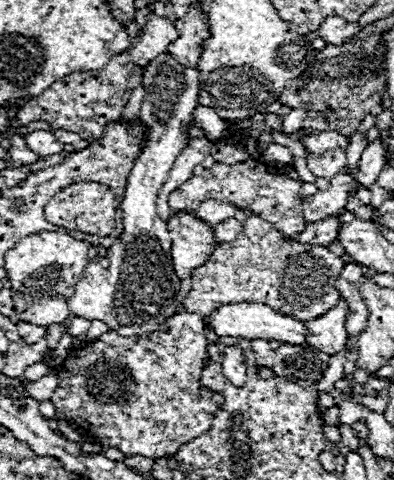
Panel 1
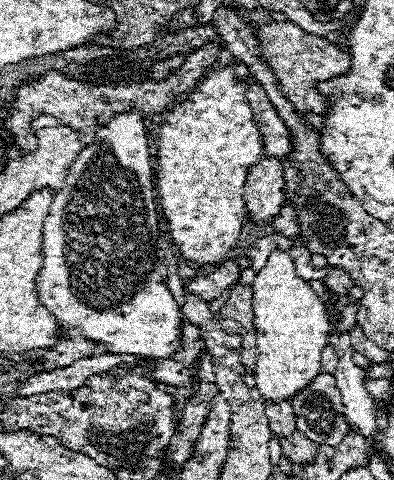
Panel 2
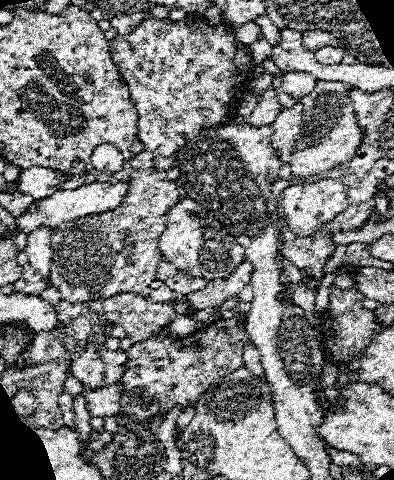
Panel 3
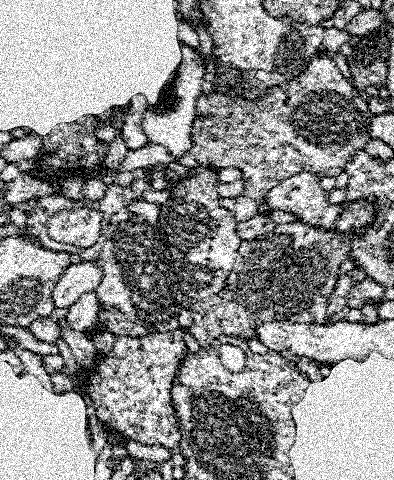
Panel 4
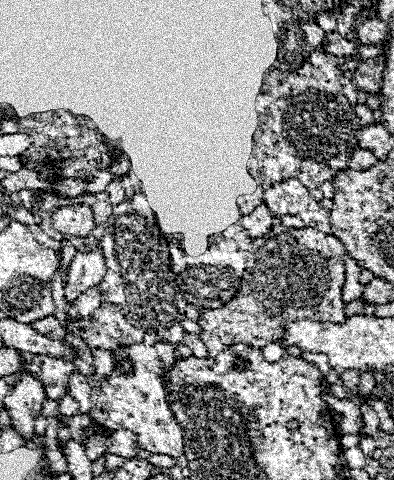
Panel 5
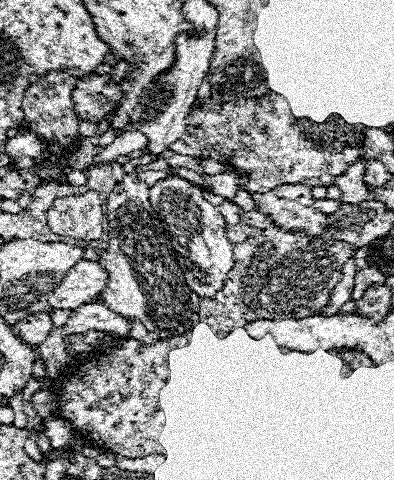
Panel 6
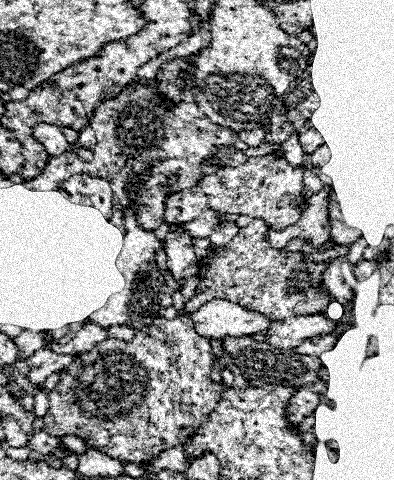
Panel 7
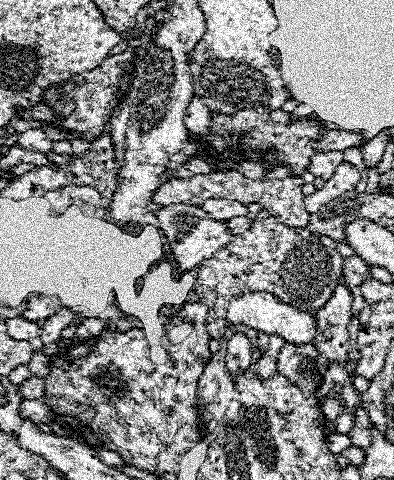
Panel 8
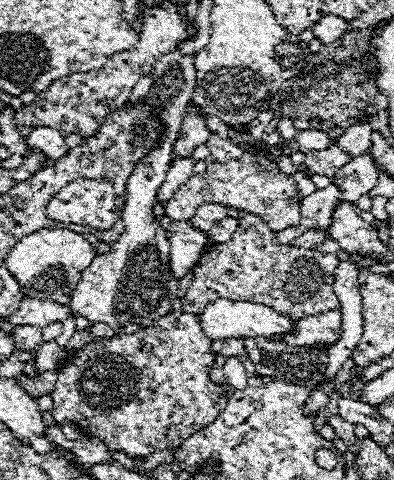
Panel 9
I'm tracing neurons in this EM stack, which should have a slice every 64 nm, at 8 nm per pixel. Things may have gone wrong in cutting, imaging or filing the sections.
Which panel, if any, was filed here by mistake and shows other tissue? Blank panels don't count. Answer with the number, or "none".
2

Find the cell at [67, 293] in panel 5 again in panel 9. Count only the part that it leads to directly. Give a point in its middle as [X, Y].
[34, 312]

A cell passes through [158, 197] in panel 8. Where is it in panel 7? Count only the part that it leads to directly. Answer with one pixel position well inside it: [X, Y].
[264, 186]

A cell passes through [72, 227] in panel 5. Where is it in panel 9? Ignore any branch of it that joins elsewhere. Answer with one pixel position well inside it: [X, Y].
[88, 202]

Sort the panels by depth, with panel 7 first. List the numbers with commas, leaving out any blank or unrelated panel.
7, 9, 1, 8, 3, 6, 4, 5

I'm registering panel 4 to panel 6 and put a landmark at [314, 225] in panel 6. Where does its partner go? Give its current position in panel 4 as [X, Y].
[319, 219]

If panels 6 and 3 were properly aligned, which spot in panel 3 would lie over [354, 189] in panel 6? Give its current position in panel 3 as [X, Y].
[101, 356]

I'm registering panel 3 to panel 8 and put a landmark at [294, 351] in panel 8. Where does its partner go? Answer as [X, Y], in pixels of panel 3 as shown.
[57, 186]

